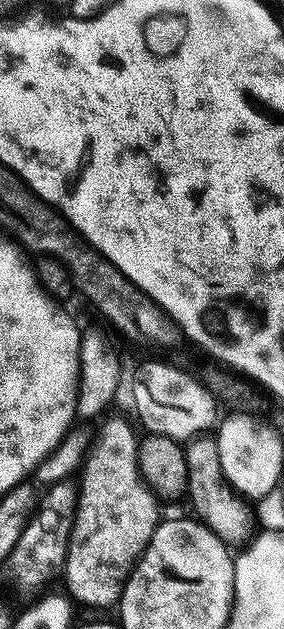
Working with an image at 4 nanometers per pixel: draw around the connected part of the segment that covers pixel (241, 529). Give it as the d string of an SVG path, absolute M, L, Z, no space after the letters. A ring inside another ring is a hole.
M210 436L193 439L187 445L185 454L186 465L190 469L187 495L194 504L197 519L228 546L241 547L249 543L256 532L256 518L251 505L249 508L246 504L247 499L227 481L220 466L217 441Z

